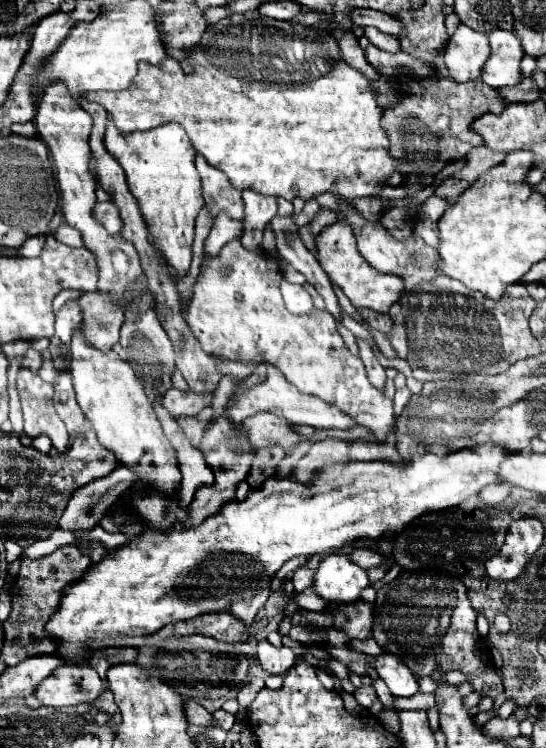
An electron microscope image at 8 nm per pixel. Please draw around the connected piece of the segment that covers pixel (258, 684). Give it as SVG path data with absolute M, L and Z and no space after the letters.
M250 681L248 685L244 685L240 691L238 691L238 703L240 707L246 711L248 705L254 701L254 697L258 695L258 691L264 689L264 681Z

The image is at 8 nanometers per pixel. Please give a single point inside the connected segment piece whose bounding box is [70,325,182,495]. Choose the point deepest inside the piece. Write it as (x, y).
(109, 393)

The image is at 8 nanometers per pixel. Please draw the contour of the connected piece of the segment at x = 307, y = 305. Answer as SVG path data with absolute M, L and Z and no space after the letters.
M282 283L282 297L284 297L284 303L288 307L288 311L296 313L296 315L302 315L302 313L308 313L314 309L314 303L312 303L312 297L310 293L300 287L300 285L292 285L292 283Z

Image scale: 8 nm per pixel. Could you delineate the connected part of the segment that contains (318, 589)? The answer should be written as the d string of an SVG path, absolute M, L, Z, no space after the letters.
M326 555L316 573L312 589L326 603L356 603L364 587L370 585L366 571L346 555Z

